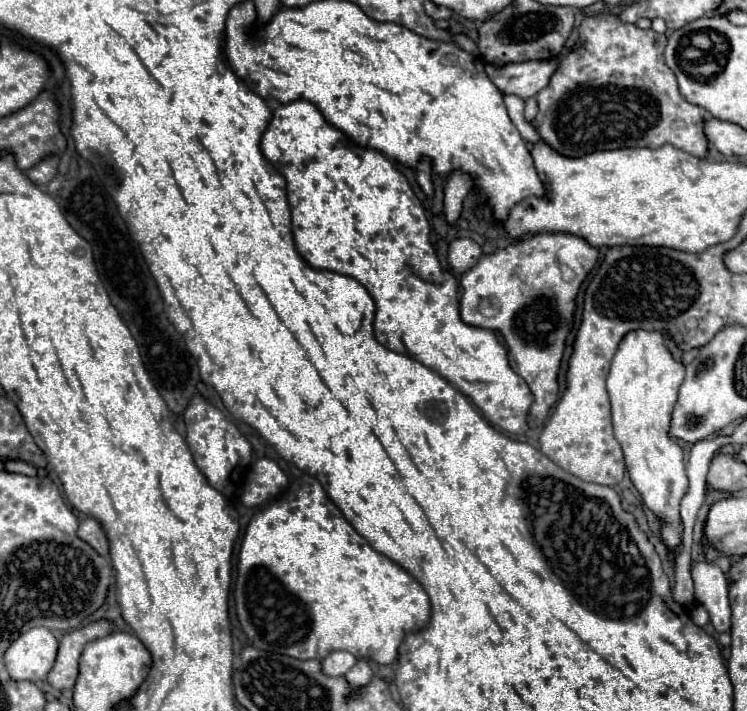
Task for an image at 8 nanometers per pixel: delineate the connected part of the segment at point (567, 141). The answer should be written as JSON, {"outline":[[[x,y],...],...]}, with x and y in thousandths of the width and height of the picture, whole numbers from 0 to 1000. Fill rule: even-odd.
{"outline":[[[823,21],[783,24],[775,35],[778,69],[754,80],[738,117],[719,131],[722,159],[711,176],[722,184],[724,198],[756,221],[780,221],[797,212],[818,212],[834,207],[871,207],[880,210],[890,201],[925,215],[930,221],[946,218],[946,195],[941,187],[944,153],[922,145],[906,122],[904,103],[893,94],[888,72],[893,52],[874,41],[855,41],[853,35],[831,32]]]}

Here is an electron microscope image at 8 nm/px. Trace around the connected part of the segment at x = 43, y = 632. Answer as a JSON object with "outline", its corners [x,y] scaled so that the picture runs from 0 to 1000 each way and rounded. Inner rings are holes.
{"outline":[[[44,882],[23,896],[4,921],[9,947],[20,958],[58,958],[76,924],[76,899],[63,882]]]}

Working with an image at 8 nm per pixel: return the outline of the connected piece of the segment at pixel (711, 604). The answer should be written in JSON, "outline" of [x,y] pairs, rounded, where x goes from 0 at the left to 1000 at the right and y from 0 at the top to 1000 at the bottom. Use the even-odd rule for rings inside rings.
{"outline":[[[925,789],[925,812],[930,820],[930,842],[946,857],[957,887],[976,887],[979,854],[973,842],[973,814],[968,803],[946,789]]]}

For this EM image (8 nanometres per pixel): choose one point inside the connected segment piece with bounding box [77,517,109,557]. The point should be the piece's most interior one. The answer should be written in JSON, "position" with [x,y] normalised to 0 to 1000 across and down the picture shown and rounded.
{"position":[119,747]}

